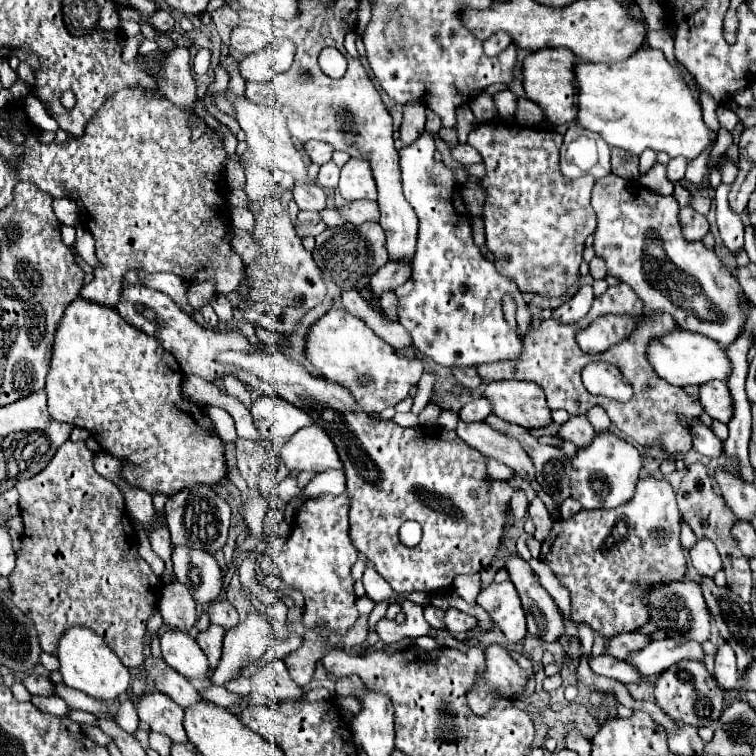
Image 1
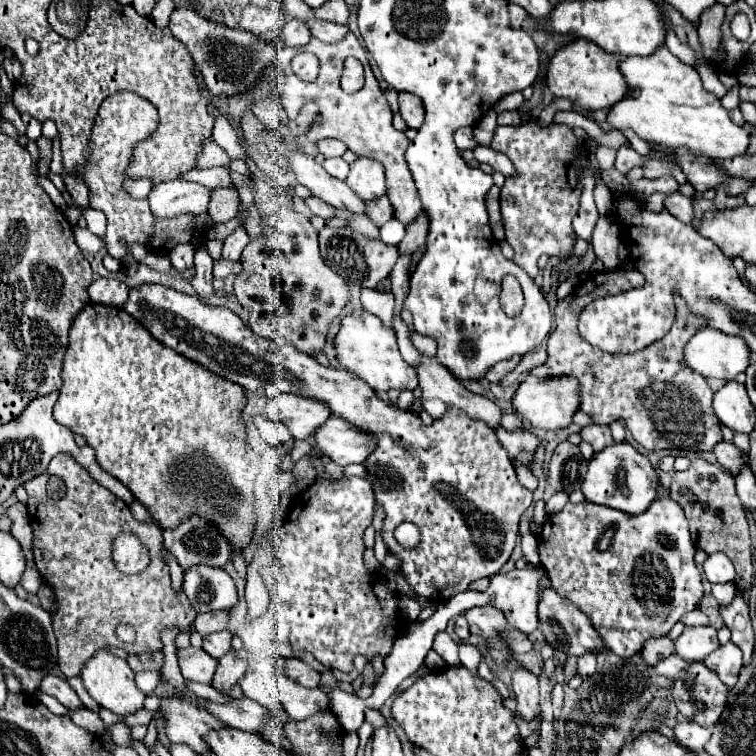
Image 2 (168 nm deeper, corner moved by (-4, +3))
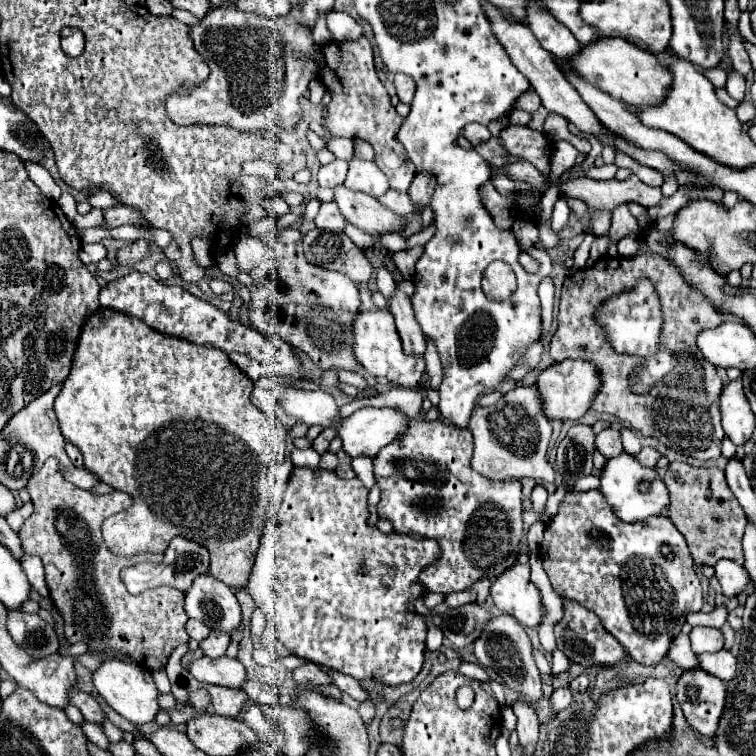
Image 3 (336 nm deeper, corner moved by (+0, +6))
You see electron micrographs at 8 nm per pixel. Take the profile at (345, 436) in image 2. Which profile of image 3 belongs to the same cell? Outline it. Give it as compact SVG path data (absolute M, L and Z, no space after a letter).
M361 408L339 426L343 448L351 458L377 456L381 448L405 436L411 418L397 408Z

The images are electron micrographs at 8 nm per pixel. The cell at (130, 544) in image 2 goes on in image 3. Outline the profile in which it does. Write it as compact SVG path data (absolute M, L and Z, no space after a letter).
M99 308L99 312L95 312L85 322L75 356L73 356L71 374L63 382L63 390L55 400L55 414L57 414L63 436L81 450L81 454L85 458L85 468L91 474L95 474L101 482L113 486L115 490L127 492L133 500L131 508L127 508L125 512L121 512L117 516L111 516L103 524L103 538L111 552L121 554L121 556L133 556L139 552L163 552L163 550L167 550L169 542L175 536L181 536L181 538L193 540L209 550L209 554L211 554L209 574L213 578L221 580L223 584L227 584L233 590L247 588L247 580L249 580L251 568L255 564L257 548L259 548L259 538L261 538L261 534L265 530L265 522L267 522L267 494L265 494L263 478L277 460L275 452L269 448L269 422L263 416L263 412L253 406L251 392L253 392L253 382L245 374L241 374L241 370L219 348L205 348L205 346L197 346L193 342L181 340L177 336L159 334L157 330L145 326L143 320L137 320L133 316L121 314L111 308Z

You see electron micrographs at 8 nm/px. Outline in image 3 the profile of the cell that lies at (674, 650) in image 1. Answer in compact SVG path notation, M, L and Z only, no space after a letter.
M695 626L691 632L691 646L697 654L703 652L717 652L725 644L723 632L719 628L707 628L707 626Z

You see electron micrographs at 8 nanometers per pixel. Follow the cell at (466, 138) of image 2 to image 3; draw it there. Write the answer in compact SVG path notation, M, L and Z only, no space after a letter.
M467 124L467 126L465 126L465 138L467 138L473 146L479 146L479 144L487 142L487 140L491 138L491 134L489 134L487 126L483 126L483 124Z

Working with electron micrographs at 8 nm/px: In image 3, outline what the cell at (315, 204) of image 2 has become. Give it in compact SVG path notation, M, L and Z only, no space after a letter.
M323 202L321 210L315 218L315 226L323 230L333 230L333 232L345 232L345 216L341 216L339 208L335 202Z

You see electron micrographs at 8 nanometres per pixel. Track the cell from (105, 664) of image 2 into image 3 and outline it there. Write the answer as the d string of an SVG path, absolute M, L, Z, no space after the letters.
M107 660L103 662L95 674L93 674L93 684L97 692L105 698L105 702L119 712L123 718L127 718L133 724L149 724L155 720L159 712L159 690L151 678L151 674L135 664L125 664L121 660Z

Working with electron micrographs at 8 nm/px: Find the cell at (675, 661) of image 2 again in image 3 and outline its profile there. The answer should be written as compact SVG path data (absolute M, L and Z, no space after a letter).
M719 650L715 654L701 654L701 668L715 674L723 682L729 682L737 672L737 660L729 650Z

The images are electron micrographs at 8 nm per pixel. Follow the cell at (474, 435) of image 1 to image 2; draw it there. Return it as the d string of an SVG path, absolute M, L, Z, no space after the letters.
M423 357L417 375L423 399L439 399L449 407L457 407L459 411L465 411L465 415L485 421L493 431L501 425L501 409L491 399L467 391L437 359Z

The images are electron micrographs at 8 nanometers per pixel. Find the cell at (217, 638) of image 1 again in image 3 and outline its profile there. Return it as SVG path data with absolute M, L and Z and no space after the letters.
M211 632L199 646L201 646L201 650L203 650L205 656L209 656L209 658L221 658L221 656L225 656L225 650L227 650L229 642L231 642L231 638L227 634L223 634L223 632Z

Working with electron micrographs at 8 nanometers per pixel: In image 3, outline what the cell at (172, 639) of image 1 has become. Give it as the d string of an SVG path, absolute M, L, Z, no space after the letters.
M199 658L189 666L191 674L205 682L205 684L217 684L217 686L227 686L227 688L237 688L243 690L243 684L247 680L245 666L237 658Z

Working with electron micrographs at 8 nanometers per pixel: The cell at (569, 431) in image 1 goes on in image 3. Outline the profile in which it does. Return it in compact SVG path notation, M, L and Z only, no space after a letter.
M603 430L597 434L597 450L609 460L609 456L619 456L623 452L621 434L617 430Z

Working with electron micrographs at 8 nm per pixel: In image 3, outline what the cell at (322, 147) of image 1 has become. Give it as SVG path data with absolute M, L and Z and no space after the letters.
M329 138L327 146L337 158L347 160L347 162L353 160L353 148L355 148L353 140L349 140L349 138Z

